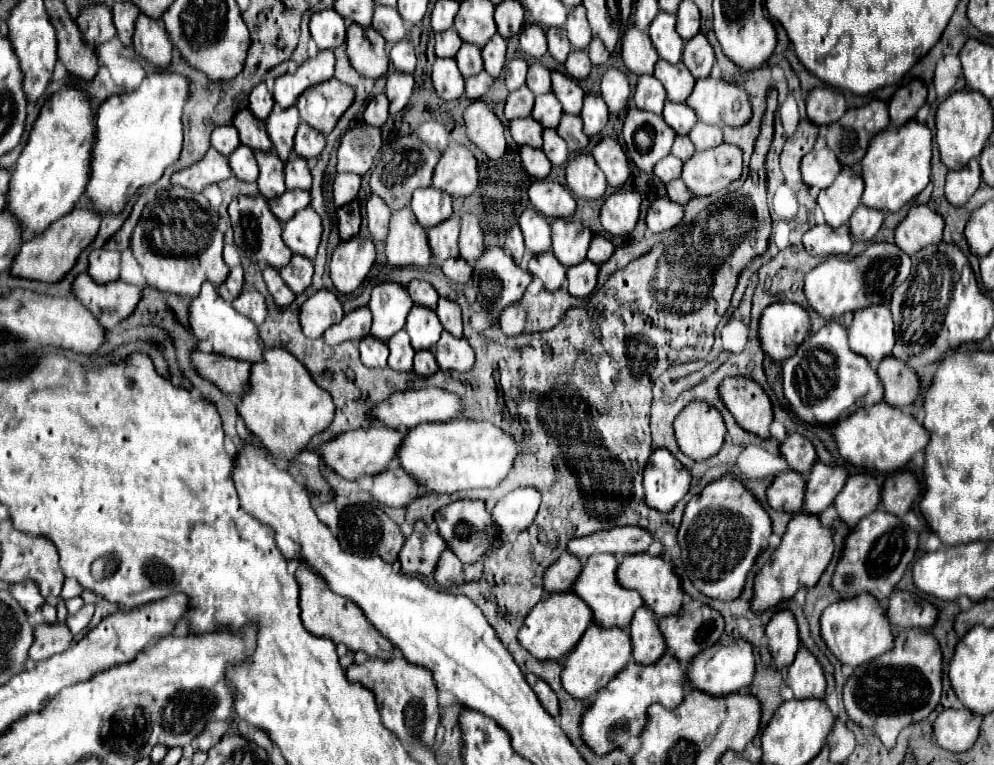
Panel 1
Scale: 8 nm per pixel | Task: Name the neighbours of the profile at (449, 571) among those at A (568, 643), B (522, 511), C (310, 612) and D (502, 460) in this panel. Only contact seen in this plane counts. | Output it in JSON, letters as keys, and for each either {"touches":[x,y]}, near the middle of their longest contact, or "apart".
{"A":"apart","B":"apart","C":"apart","D":"apart"}

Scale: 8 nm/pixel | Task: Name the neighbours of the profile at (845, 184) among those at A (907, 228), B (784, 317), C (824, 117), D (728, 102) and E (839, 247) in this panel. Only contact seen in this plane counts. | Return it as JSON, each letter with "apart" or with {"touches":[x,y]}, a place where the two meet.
{"A":"apart","B":"apart","C":"apart","D":"apart","E":{"touches":[835,226]}}

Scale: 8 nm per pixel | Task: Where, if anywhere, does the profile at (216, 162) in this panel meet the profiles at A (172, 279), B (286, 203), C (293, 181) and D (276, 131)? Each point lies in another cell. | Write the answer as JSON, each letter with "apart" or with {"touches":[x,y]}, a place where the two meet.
{"A":{"touches":[184,187]},"B":"apart","C":"apart","D":"apart"}

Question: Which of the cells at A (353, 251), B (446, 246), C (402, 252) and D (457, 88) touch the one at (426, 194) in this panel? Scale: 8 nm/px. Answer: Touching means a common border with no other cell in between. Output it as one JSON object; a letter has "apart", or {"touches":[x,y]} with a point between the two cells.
{"A":"apart","B":{"touches":[441,222]},"C":{"touches":[417,221]},"D":"apart"}

